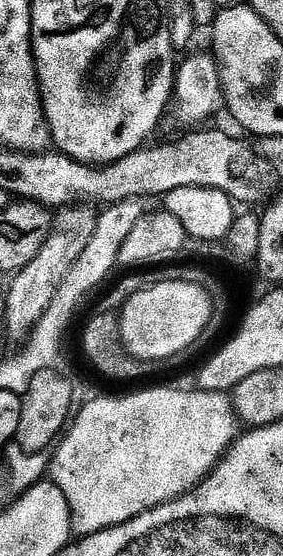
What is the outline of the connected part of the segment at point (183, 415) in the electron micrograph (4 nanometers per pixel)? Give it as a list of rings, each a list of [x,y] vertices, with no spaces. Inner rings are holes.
[[[153,387],[150,391],[137,391],[134,395],[123,396],[122,399],[93,399],[81,412],[76,412],[75,418],[68,424],[64,434],[60,436],[59,442],[56,444],[56,447],[58,446],[57,452],[55,450],[52,452],[47,468],[52,483],[61,490],[63,497],[67,497],[69,502],[74,536],[94,535],[100,531],[105,531],[108,527],[118,527],[135,517],[139,517],[144,511],[150,511],[159,505],[171,502],[172,499],[186,495],[217,466],[221,456],[229,450],[235,439],[235,434],[233,435],[235,416],[231,399],[228,394],[219,391],[192,390],[176,391],[173,387]]]

